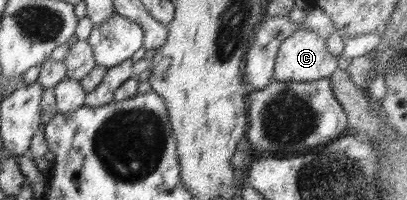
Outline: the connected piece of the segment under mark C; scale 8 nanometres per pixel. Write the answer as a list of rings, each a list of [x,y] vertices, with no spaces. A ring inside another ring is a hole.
[[[303,28],[297,30],[280,44],[273,78],[283,82],[311,82],[330,77],[339,69],[338,59],[329,52],[325,44],[326,38],[321,38],[316,32]]]

